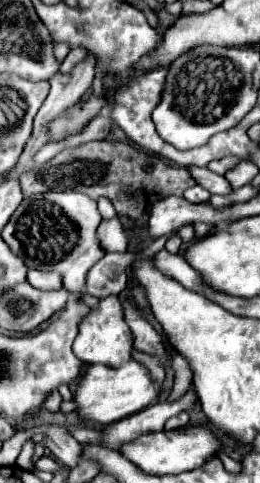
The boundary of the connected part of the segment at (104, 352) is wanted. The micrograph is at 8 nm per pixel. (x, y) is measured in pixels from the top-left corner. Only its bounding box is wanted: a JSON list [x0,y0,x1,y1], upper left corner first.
[72,297,134,367]

